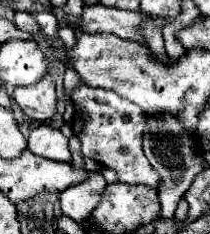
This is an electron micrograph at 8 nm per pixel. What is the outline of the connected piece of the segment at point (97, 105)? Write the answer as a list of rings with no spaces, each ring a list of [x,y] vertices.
[[[85,83],[73,89],[71,103],[75,107],[73,133],[81,141],[83,157],[89,157],[99,165],[113,169],[117,173],[119,183],[147,185],[151,189],[159,189],[161,177],[151,167],[149,159],[143,153],[141,137],[149,129],[149,117],[145,115],[143,109],[139,109],[135,103],[119,97],[113,91],[105,91],[105,89],[97,91]]]

